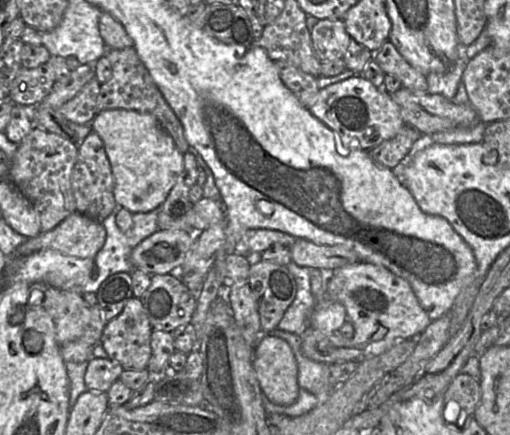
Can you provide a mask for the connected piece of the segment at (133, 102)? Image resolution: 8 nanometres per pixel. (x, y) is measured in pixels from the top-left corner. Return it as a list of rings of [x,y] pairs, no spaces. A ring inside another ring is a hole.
[[[105,45],[104,56],[111,63],[112,75],[106,83],[100,86],[96,99],[97,111],[127,109],[150,113],[158,119],[161,127],[173,138],[178,150],[182,154],[186,153],[189,144],[184,135],[183,125],[154,83],[135,48],[132,46],[124,49],[115,49]]]

